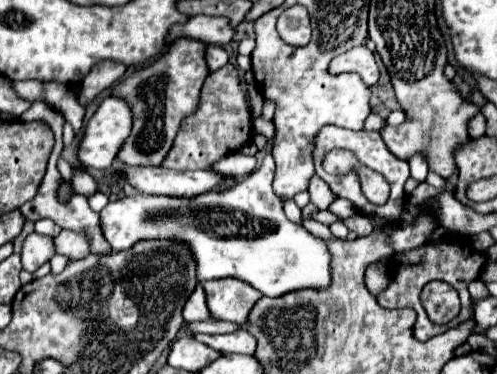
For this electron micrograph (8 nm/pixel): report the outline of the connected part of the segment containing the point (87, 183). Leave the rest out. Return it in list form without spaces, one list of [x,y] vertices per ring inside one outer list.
[[[74,173],[74,177],[72,177],[72,189],[78,195],[90,197],[90,195],[94,195],[98,191],[98,185],[92,179],[92,175],[88,175],[88,173]]]

